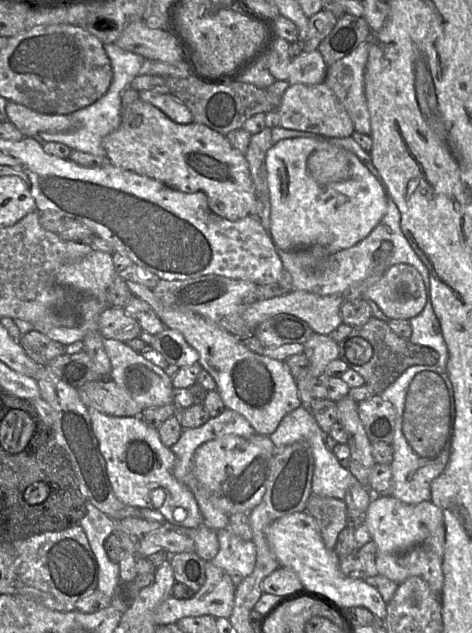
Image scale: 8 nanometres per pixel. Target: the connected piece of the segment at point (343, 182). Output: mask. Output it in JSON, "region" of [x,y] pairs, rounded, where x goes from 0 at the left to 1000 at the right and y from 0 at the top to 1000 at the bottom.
{"region":[[[621,218],[604,220],[581,227],[561,242],[564,284],[568,308],[572,318],[572,362],[570,368],[578,378],[585,392],[602,397],[623,397],[638,392],[678,387],[691,392],[699,404],[735,393],[769,379],[807,349],[820,332],[820,318],[809,294],[763,253],[742,239],[718,231],[665,221],[659,218]]]}

